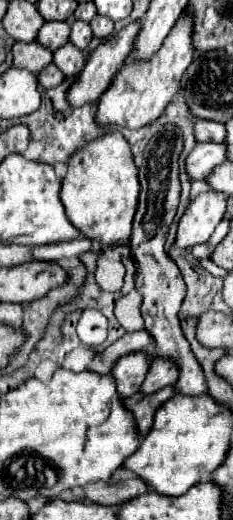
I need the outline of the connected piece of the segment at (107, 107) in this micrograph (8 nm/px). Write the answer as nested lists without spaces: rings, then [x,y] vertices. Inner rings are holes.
[[[180,16],[176,26],[172,28],[168,40],[164,40],[160,52],[148,60],[148,64],[124,64],[122,72],[114,76],[110,88],[100,96],[98,110],[96,110],[96,124],[112,124],[112,126],[124,126],[130,130],[144,128],[152,122],[156,122],[172,96],[180,90],[182,76],[192,62],[194,48],[192,48],[192,20],[188,16]]]

